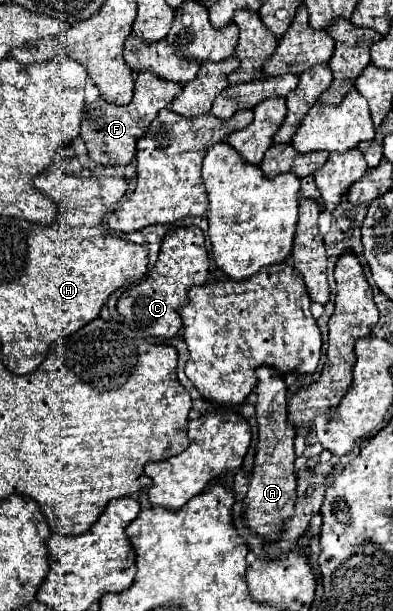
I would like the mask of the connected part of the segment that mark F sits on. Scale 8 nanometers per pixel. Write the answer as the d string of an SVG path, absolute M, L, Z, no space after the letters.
M138 73L132 103L112 105L110 101L104 101L104 97L98 97L94 103L88 103L84 107L80 135L88 147L90 159L110 167L128 165L134 159L136 141L146 133L148 125L156 119L158 111L172 103L180 91L182 85L176 85L174 81L160 81L160 77L152 77L152 73Z

